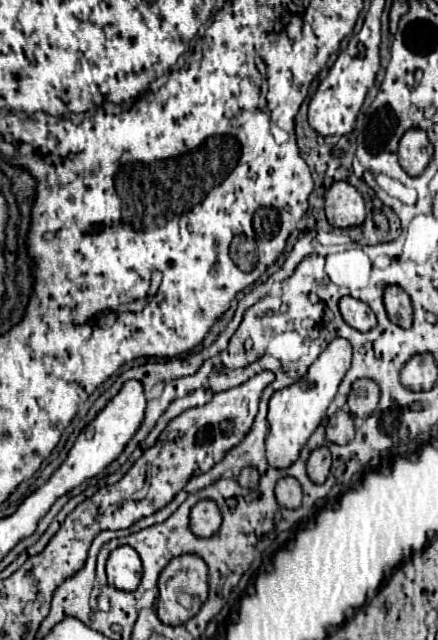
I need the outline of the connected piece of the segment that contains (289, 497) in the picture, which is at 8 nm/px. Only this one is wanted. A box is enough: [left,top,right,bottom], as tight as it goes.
[276,476,302,510]

